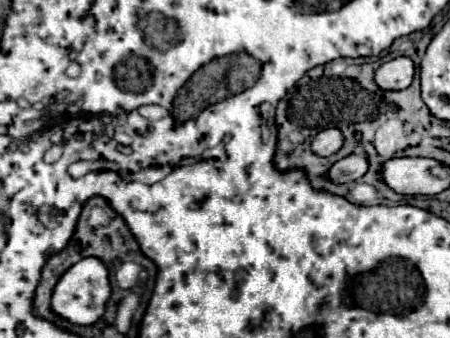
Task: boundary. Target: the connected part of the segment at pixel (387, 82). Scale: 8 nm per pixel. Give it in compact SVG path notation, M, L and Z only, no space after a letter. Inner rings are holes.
M400 56L400 58L384 62L376 70L376 84L382 90L402 90L412 84L414 72L416 72L414 62L406 56Z

